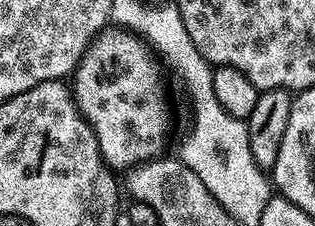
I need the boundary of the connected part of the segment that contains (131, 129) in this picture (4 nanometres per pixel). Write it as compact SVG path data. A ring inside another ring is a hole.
M105 27L76 65L72 94L94 130L102 158L113 170L127 170L161 155L166 116L156 95L156 72L147 45L130 32Z

